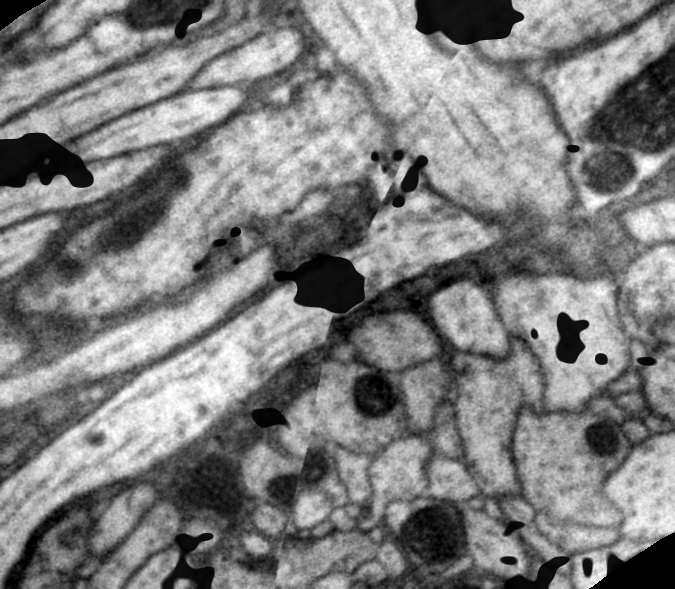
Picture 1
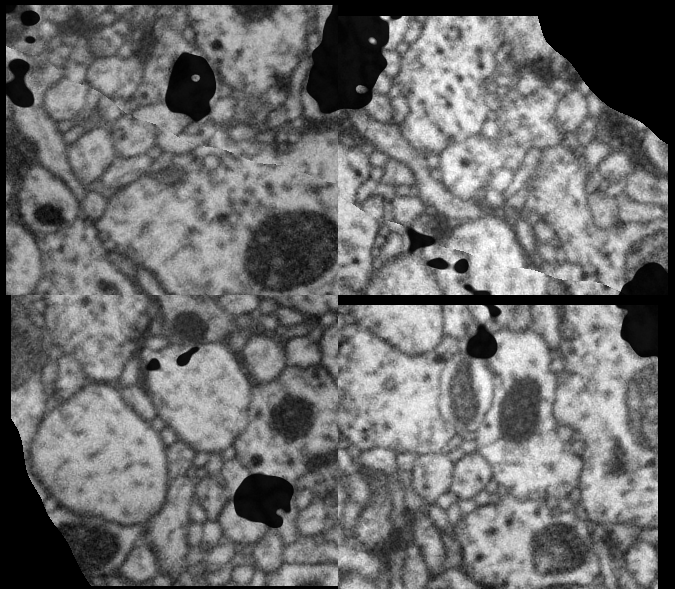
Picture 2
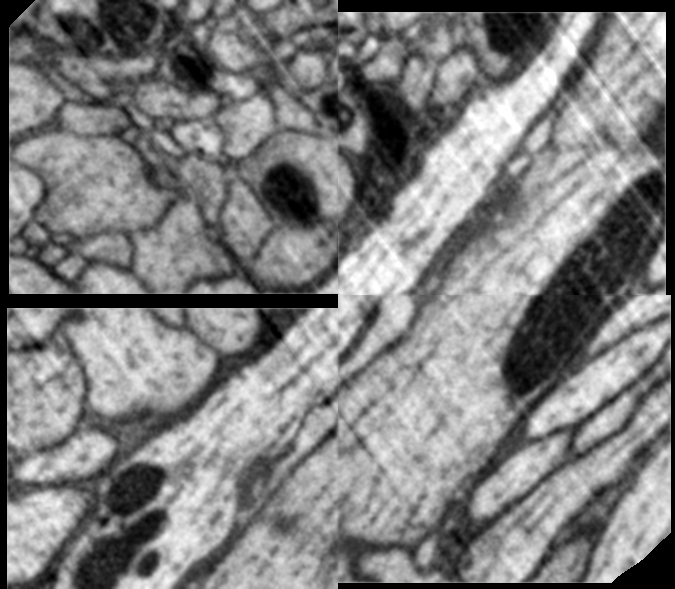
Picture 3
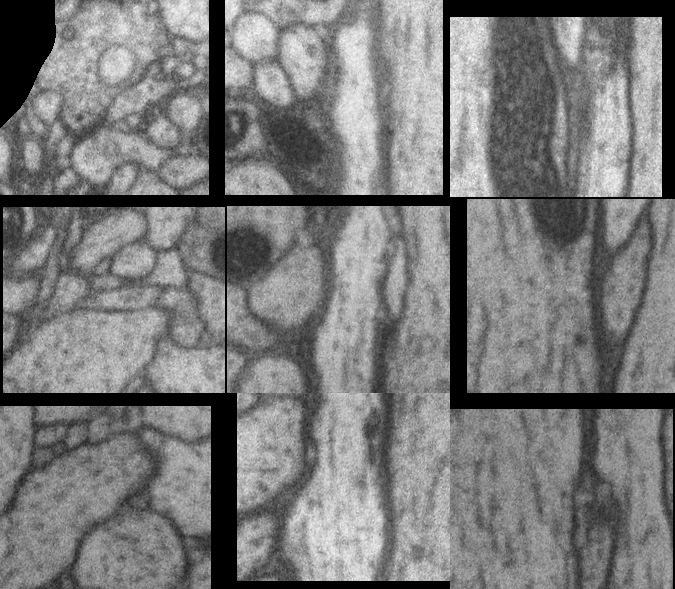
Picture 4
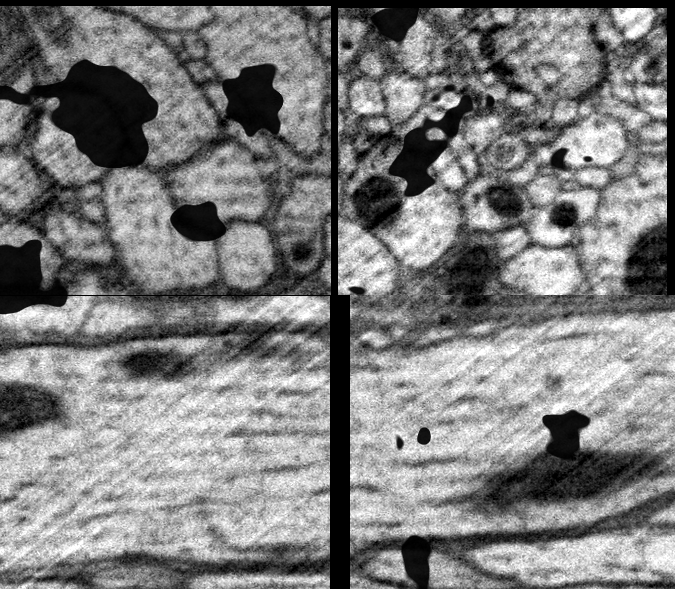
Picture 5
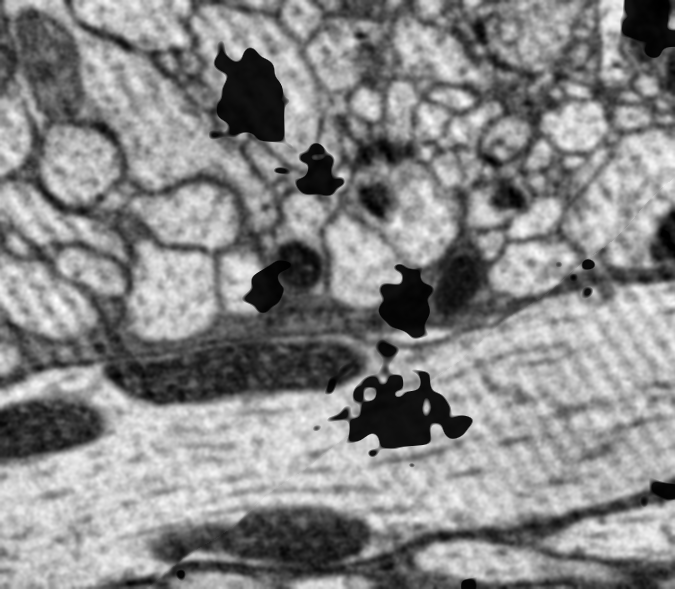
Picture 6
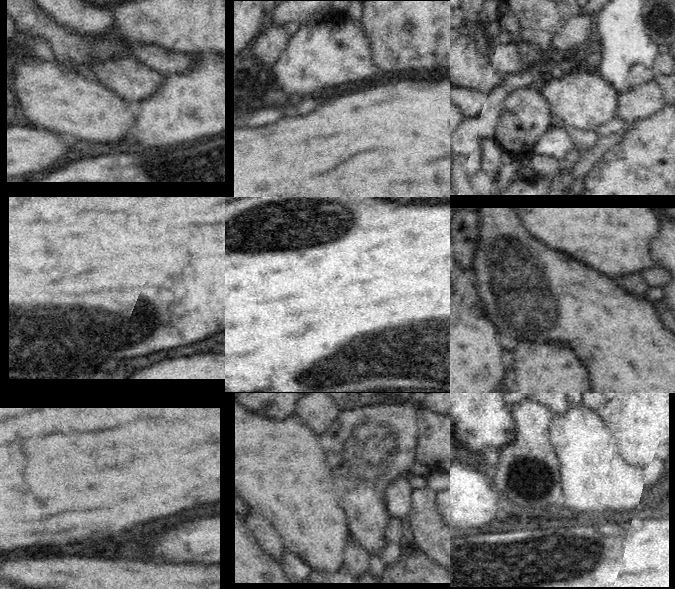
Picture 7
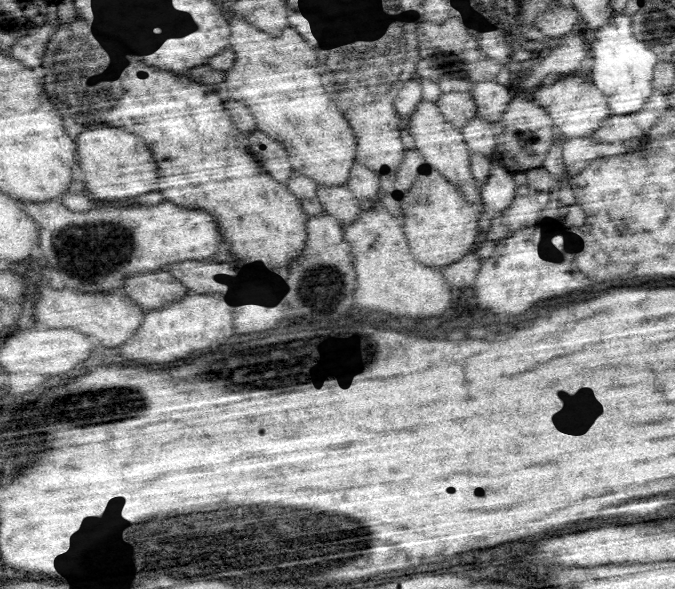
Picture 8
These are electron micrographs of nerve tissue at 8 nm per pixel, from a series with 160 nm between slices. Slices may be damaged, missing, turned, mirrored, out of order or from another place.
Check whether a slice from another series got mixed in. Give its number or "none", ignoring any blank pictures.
2

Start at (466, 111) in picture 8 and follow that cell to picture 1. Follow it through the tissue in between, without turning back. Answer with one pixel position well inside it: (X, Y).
(398, 471)

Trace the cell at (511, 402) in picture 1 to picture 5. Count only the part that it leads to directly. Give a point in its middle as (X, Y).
(222, 183)

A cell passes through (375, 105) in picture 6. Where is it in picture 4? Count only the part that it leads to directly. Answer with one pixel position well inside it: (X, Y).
(135, 260)

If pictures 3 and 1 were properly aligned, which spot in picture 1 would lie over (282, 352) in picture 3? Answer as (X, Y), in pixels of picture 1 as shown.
(414, 257)

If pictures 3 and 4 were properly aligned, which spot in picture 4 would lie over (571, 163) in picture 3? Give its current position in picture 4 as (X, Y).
(437, 32)

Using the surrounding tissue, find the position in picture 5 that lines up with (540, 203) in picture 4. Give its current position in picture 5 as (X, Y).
(457, 473)

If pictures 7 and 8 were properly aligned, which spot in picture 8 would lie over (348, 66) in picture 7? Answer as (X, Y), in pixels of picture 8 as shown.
(560, 272)

